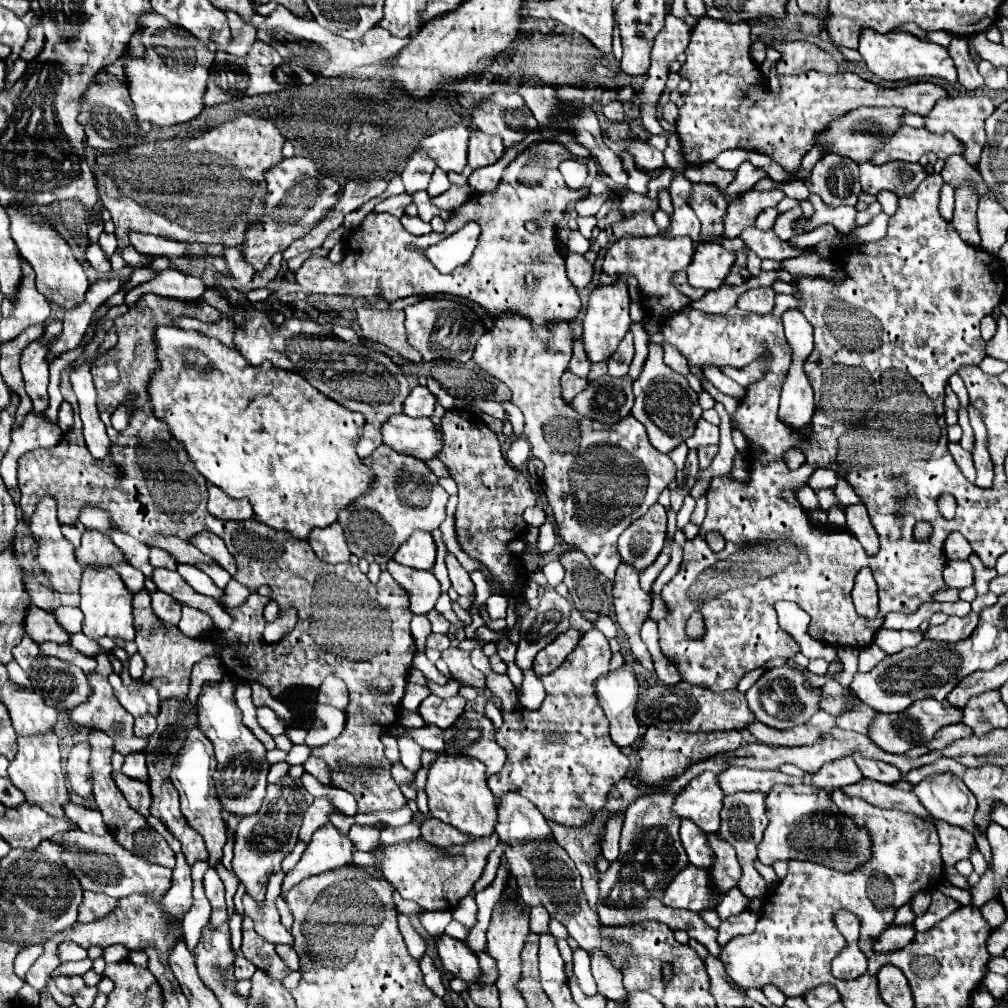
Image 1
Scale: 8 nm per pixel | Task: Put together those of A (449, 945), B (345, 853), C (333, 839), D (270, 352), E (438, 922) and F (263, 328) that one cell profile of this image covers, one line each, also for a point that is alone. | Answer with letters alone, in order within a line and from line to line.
A
B C
D F
E

